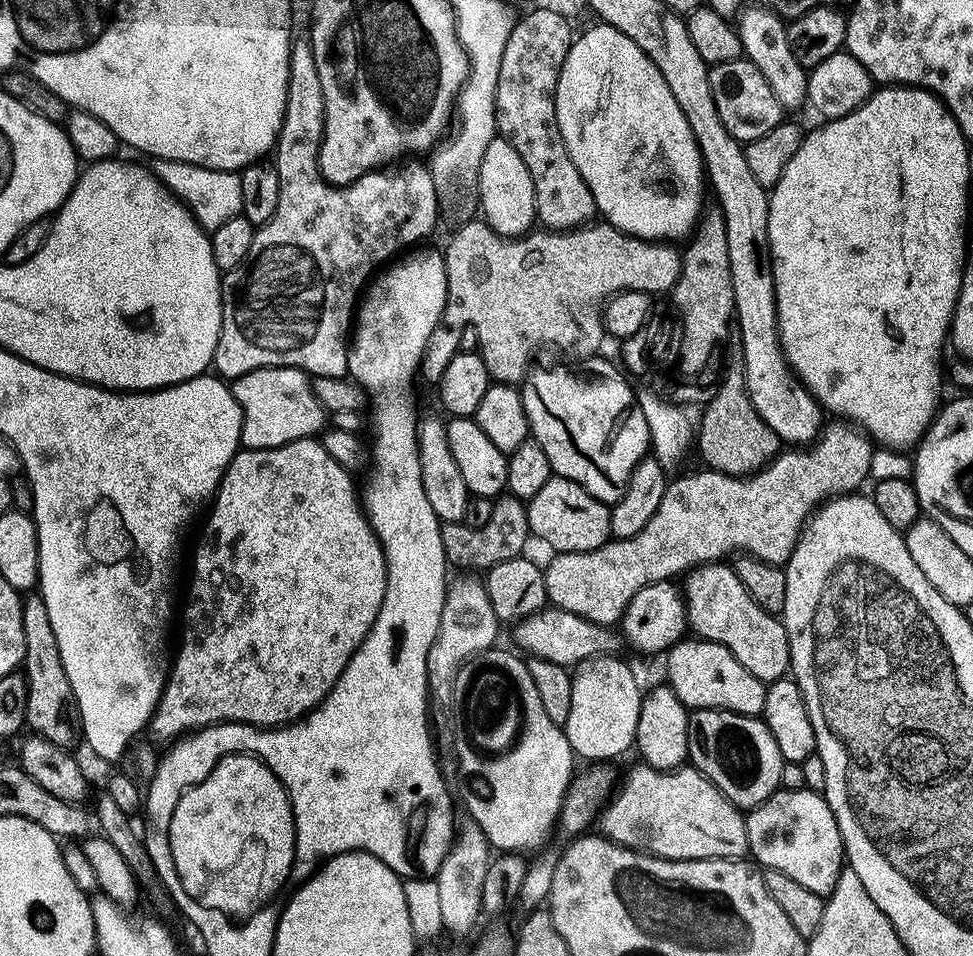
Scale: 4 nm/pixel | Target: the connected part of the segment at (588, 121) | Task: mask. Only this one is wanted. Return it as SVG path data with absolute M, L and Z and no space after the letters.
M603 22L597 25L573 39L560 71L556 113L562 142L594 194L597 213L607 223L643 240L677 242L696 228L705 207L706 173L700 148L658 66L626 34Z

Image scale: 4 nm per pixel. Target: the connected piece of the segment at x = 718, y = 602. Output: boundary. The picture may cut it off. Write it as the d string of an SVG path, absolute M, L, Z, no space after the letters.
M731 563L701 564L687 573L683 580L682 595L684 606L688 609L688 627L699 639L713 640L726 646L726 650L730 650L730 654L734 654L734 658L738 658L738 662L742 662L742 666L746 666L746 670L750 670L750 674L754 674L754 678L761 680L765 686L789 675L792 659L783 623L773 613L762 610L762 606L746 594L746 586L738 582L738 574Z

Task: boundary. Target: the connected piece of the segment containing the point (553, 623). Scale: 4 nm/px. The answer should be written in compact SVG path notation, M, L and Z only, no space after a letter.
M545 606L539 612L530 614L519 621L515 628L515 647L521 653L529 652L529 657L565 666L575 666L601 654L616 654L622 648L621 637L617 633L615 636L611 627L591 624L578 614L570 614L555 606Z

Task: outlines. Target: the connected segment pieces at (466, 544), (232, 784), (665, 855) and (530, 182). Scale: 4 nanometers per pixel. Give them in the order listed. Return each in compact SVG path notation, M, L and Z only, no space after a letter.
M504 494L495 499L492 506L491 521L486 526L478 529L469 529L467 525L445 525L442 530L443 550L445 561L452 567L458 566L460 570L471 570L474 572L484 572L494 565L500 565L502 562L510 561L515 557L525 553L524 548L531 539L529 530L528 512L525 503L511 494Z
M251 754L223 756L214 766L214 770L210 770L210 774L202 778L202 782L187 788L182 798L178 798L178 806L174 806L174 814L170 818L170 850L174 854L174 870L178 870L182 890L186 890L186 894L190 894L194 902L198 902L203 908L222 912L229 918L247 918L258 909L271 905L272 899L279 894L280 887L286 882L289 883L292 874L292 863L296 861L296 827L288 792L274 774L274 770L270 770L270 766L266 766L257 756Z
M643 762L637 765L637 768L630 769L622 776L618 791L607 801L598 817L599 831L607 839L624 848L647 852L649 856L663 860L734 860L748 852L748 822L745 813L736 808L730 798L726 798L726 794L722 794L722 790L718 790L718 786L714 786L714 782L707 780L698 769L681 766L670 772L659 772Z
M497 135L486 146L486 155L482 157L480 176L476 180L475 191L480 192L482 219L499 236L517 237L533 231L536 219L536 199L534 198L534 178L522 162L522 154L505 136Z

